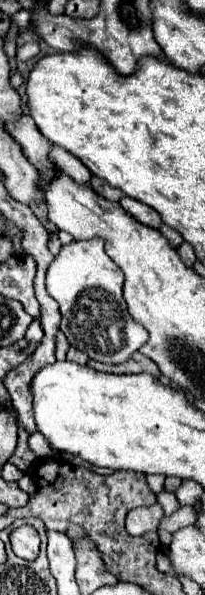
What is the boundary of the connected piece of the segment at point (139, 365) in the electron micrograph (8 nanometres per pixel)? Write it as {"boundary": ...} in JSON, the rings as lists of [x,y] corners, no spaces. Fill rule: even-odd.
{"boundary":[[[142,353],[132,355],[132,359],[122,365],[104,365],[104,363],[96,363],[96,361],[88,361],[88,367],[96,369],[96,371],[104,371],[104,373],[150,373],[156,379],[160,377],[156,363],[148,357],[144,357]]]}

